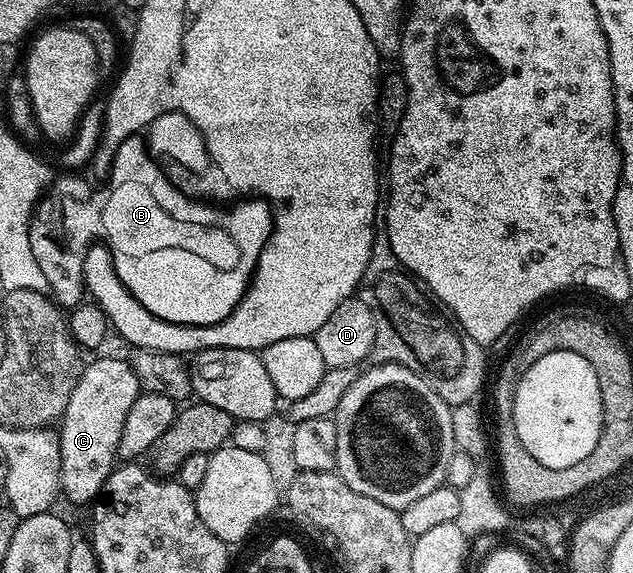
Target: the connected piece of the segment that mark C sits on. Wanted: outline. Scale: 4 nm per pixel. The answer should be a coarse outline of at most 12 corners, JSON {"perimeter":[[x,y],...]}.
{"perimeter":[[130,361],[82,367],[57,426],[61,494],[94,503],[141,387]]}

